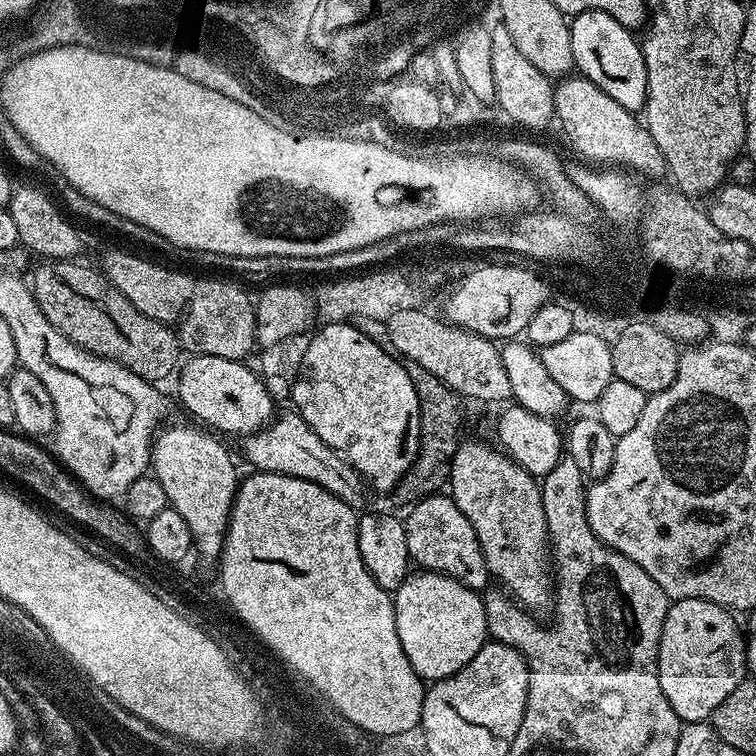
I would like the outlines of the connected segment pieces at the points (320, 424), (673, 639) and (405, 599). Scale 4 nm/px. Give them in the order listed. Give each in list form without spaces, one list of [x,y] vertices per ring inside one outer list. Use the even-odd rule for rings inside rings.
[[[328,322],[318,330],[302,374],[291,387],[291,403],[310,430],[346,457],[371,491],[391,493],[416,461],[420,445],[418,394],[399,359],[386,354],[374,338],[366,338],[355,323]]]
[[[698,598],[669,603],[658,650],[658,674],[666,702],[682,722],[707,721],[718,706],[746,678],[746,636],[736,625],[737,617],[721,604]]]
[[[413,571],[402,582],[402,586],[394,593],[396,605],[396,625],[398,626],[398,642],[402,642],[402,650],[406,650],[406,658],[410,658],[410,666],[420,675],[425,682],[435,682],[442,678],[450,678],[489,639],[488,623],[486,622],[486,610],[479,591],[465,586],[449,576],[443,576],[441,572]]]

